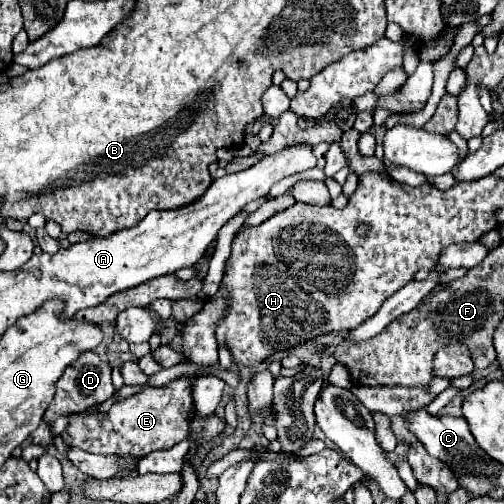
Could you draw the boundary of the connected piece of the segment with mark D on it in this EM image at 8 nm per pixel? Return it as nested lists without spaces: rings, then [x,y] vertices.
[[[95,352],[81,354],[79,360],[75,364],[71,364],[63,372],[61,380],[57,382],[57,392],[55,392],[55,398],[45,412],[45,420],[55,422],[59,416],[69,416],[73,412],[81,412],[81,410],[87,410],[91,406],[99,406],[107,398],[111,398],[115,392],[115,386],[111,382],[111,368],[113,366],[109,362],[103,362]]]

